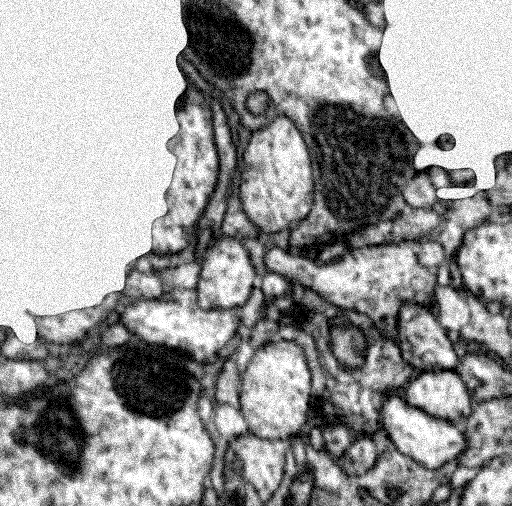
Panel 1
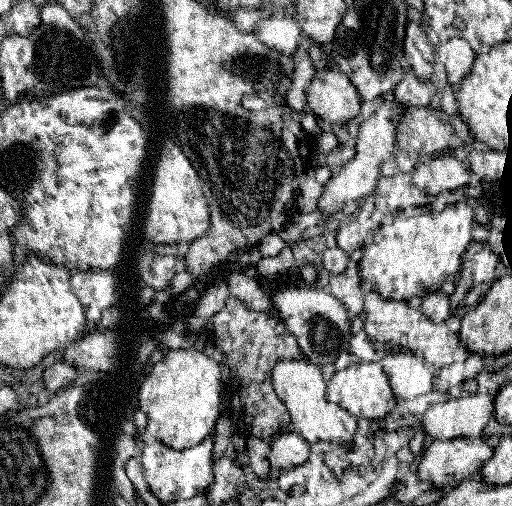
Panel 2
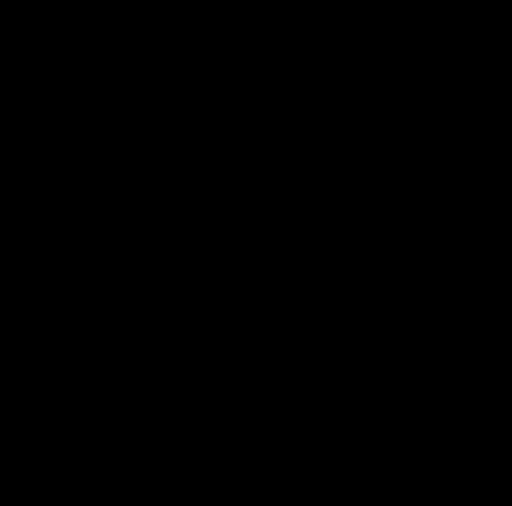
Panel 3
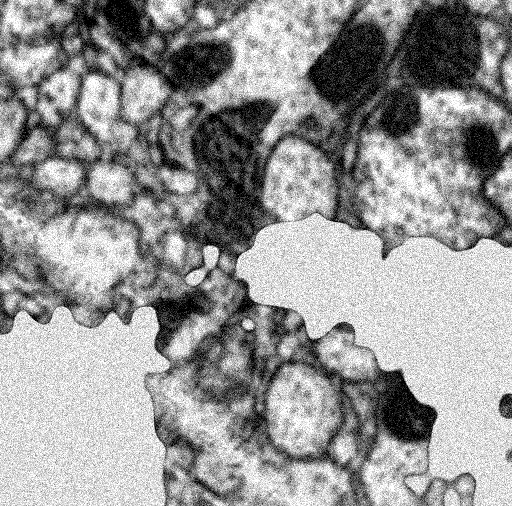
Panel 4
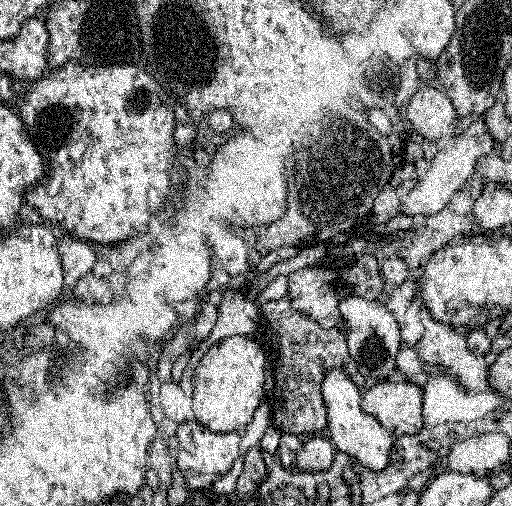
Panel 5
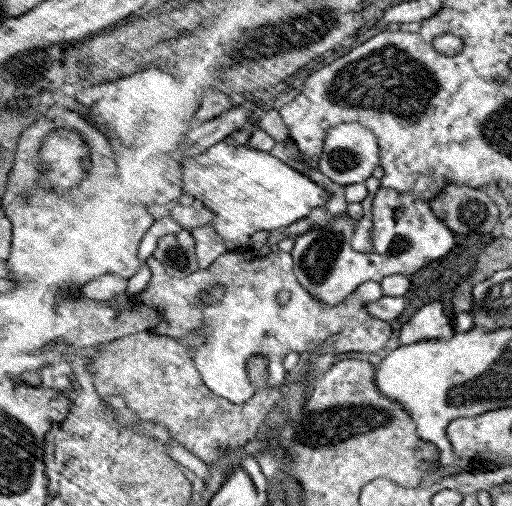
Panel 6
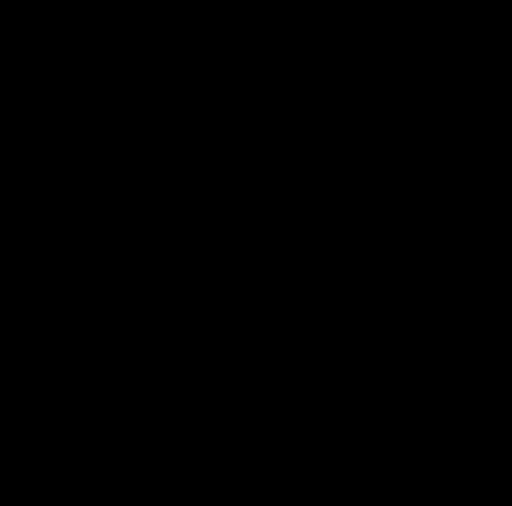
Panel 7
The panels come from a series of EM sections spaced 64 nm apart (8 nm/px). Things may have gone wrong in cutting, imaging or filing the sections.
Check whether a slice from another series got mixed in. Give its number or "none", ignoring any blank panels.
6

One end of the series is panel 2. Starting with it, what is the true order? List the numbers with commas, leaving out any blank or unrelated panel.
2, 5, 1, 4

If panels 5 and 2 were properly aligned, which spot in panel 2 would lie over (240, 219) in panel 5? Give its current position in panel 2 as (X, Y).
(165, 239)

